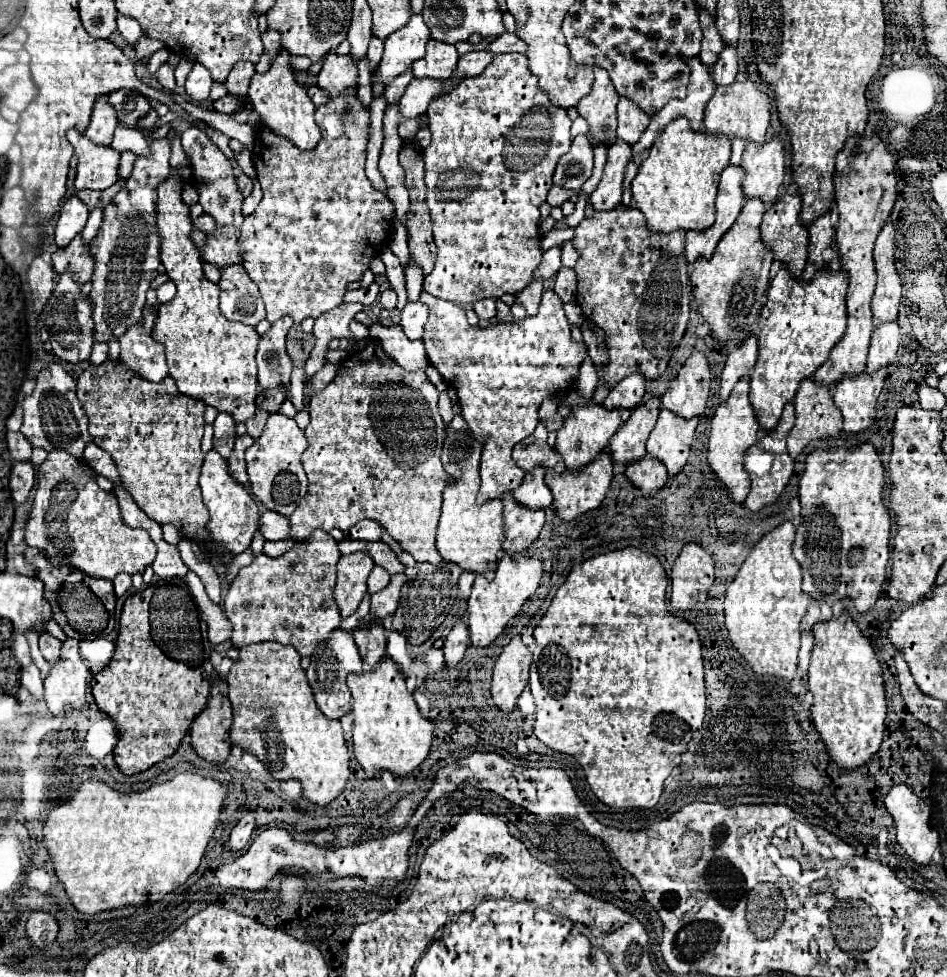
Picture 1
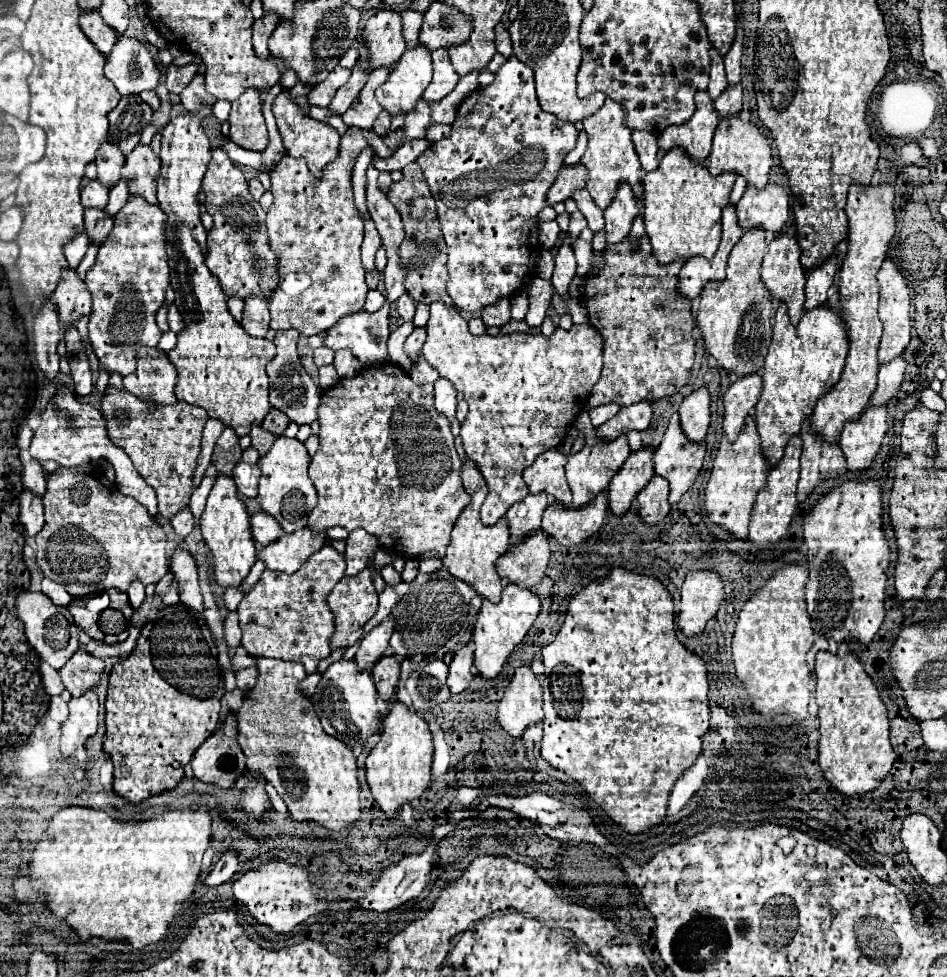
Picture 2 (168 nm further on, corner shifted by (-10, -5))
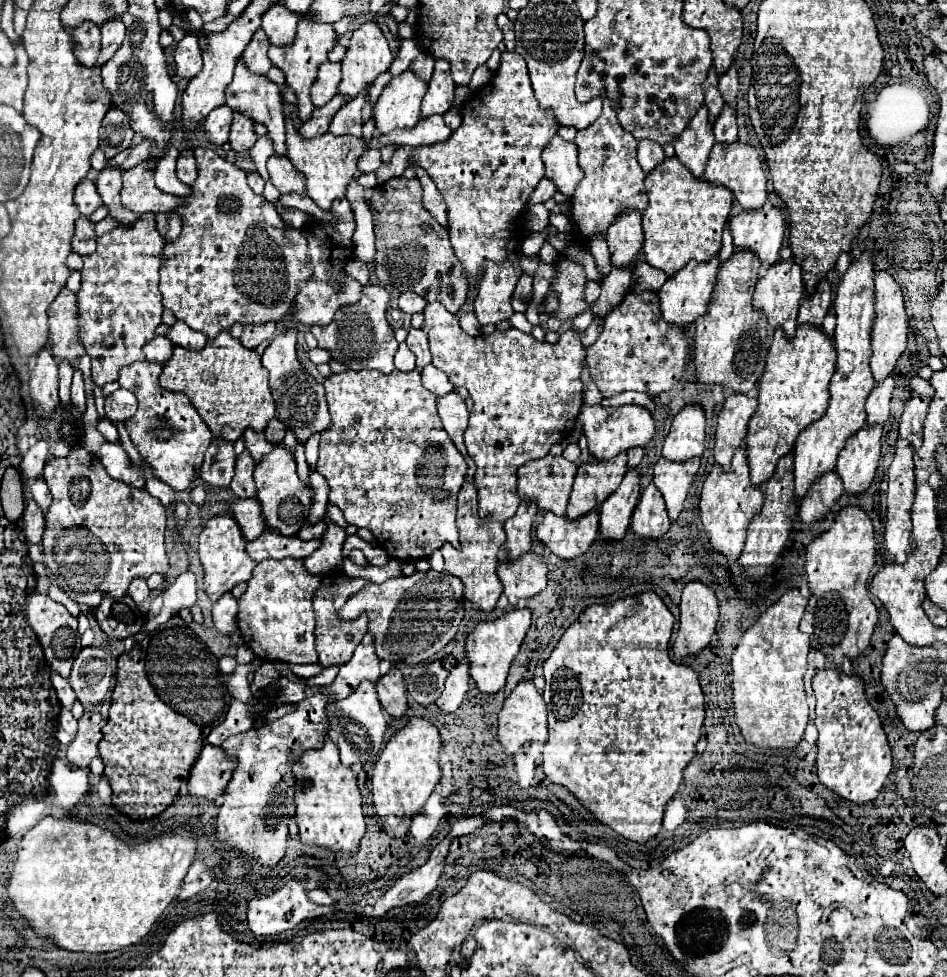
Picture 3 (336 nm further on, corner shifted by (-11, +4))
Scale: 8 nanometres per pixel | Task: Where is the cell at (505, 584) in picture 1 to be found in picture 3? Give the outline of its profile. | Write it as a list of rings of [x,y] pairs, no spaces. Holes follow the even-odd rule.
[[[529,607],[511,609],[493,621],[479,621],[475,629],[467,635],[465,651],[467,651],[467,661],[471,667],[469,673],[483,693],[495,693],[505,685],[511,661],[515,659],[523,637],[529,631],[529,623],[531,623]]]

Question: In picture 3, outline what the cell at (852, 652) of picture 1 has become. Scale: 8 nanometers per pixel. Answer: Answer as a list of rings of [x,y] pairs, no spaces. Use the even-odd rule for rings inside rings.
[[[817,669],[813,677],[813,693],[817,697],[815,709],[815,725],[819,729],[817,739],[817,771],[819,779],[825,787],[833,789],[837,795],[853,801],[853,803],[867,803],[873,801],[883,787],[887,775],[891,773],[891,747],[887,735],[883,731],[883,723],[877,711],[869,705],[865,695],[865,683],[857,673],[843,673],[841,669]]]

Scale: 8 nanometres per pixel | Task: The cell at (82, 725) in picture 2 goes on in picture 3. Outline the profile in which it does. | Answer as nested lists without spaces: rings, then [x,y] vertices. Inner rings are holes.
[[[97,709],[85,711],[79,719],[79,731],[73,743],[67,747],[69,763],[77,767],[89,767],[91,759],[99,755],[97,743],[101,741],[101,715]]]

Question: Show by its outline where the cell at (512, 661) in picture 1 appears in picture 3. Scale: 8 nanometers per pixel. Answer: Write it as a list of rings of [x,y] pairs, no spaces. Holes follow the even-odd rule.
[[[521,679],[517,687],[507,695],[503,709],[499,711],[499,741],[505,753],[515,753],[527,741],[545,741],[547,739],[547,705],[543,695],[535,689],[531,679]]]

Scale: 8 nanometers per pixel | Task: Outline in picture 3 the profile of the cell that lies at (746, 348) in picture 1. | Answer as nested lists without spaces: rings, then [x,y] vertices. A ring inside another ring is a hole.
[[[729,391],[717,419],[715,431],[715,461],[723,467],[731,463],[735,447],[739,447],[747,433],[747,423],[757,409],[757,397]]]

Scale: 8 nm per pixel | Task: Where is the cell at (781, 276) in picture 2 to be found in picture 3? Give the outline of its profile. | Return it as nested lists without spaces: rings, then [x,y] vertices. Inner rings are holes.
[[[789,257],[785,261],[777,261],[771,267],[765,267],[761,271],[761,277],[757,281],[755,295],[753,295],[753,305],[767,315],[771,327],[783,327],[787,337],[791,337],[791,335],[795,335],[797,311],[799,311],[799,303],[801,303],[803,295],[805,295],[805,285],[801,279],[801,267],[795,263],[793,257]]]

